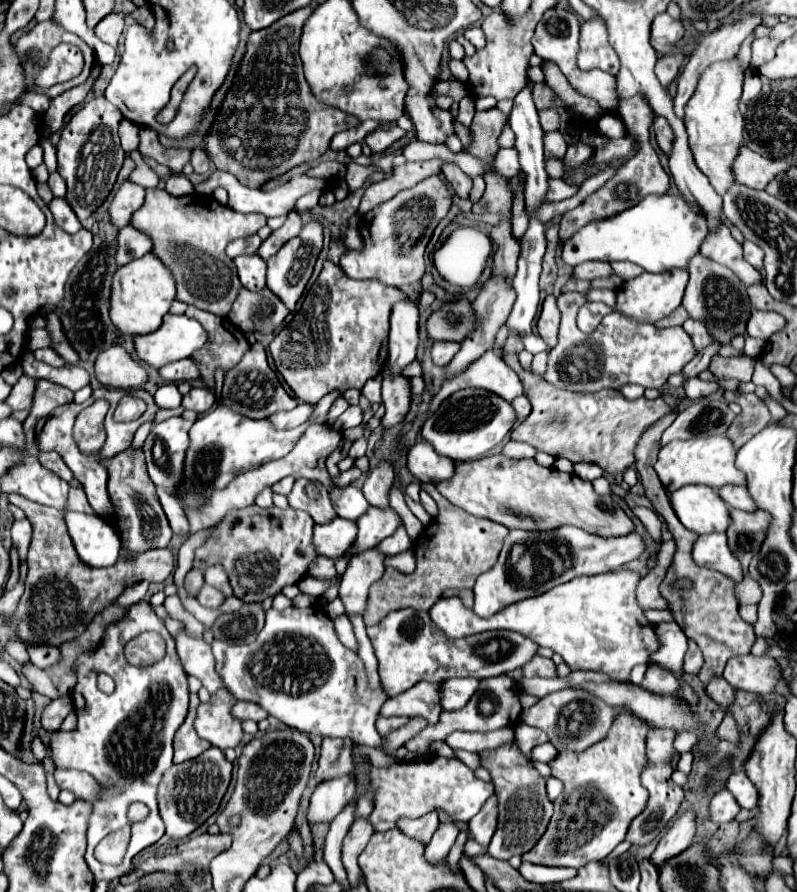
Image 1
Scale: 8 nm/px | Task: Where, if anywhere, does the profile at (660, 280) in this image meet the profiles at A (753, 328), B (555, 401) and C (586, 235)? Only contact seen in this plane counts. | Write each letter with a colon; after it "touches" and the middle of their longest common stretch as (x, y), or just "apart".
A: apart
B: apart
C: touches (664, 271)

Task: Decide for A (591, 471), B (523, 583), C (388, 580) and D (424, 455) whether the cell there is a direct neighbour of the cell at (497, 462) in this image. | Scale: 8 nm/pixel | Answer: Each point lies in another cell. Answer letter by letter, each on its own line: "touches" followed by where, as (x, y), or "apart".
A: touches (581, 477)
B: touches (572, 525)
C: touches (468, 511)
D: touches (451, 477)

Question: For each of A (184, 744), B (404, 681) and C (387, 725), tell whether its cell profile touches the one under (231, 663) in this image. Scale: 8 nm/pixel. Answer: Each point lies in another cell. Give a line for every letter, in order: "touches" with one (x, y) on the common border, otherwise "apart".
A: apart
B: touches (385, 690)
C: touches (376, 728)

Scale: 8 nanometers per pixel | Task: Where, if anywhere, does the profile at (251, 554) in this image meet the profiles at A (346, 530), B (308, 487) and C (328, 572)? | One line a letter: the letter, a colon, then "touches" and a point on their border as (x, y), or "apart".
A: touches (312, 541)
B: touches (306, 513)
C: touches (309, 564)

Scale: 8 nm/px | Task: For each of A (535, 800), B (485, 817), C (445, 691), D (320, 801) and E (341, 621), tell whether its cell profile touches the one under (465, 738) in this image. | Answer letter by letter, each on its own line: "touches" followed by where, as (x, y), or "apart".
A: touches (495, 747)
B: apart
C: apart
D: apart
E: apart

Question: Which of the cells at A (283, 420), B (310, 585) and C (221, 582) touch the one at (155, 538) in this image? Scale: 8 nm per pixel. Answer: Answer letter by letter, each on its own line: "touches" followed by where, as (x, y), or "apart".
A: apart
B: apart
C: apart

